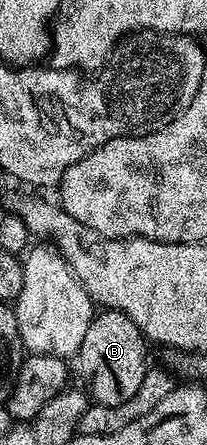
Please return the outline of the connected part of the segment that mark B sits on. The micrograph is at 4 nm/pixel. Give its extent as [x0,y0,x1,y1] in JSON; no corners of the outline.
[76,311,148,407]

